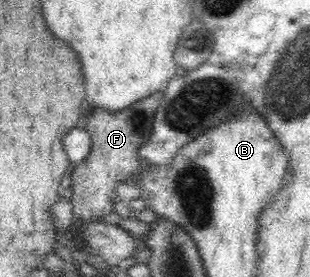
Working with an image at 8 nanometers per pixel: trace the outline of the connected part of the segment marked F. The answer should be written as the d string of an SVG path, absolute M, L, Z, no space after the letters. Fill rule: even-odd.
M163 90L159 93L152 94L142 101L134 102L125 110L118 113L109 113L103 109L92 109L87 119L86 131L91 135L92 145L89 156L81 164L72 165L70 174L72 175L72 223L70 224L71 237L81 242L84 246L85 253L90 252L86 240L80 234L80 228L89 222L103 222L108 215L115 213L113 205L115 204L117 185L125 183L133 183L136 176L140 175L145 170L145 165L149 165L143 160L138 153L141 145L144 145L150 137L155 120L156 110L159 108Z

